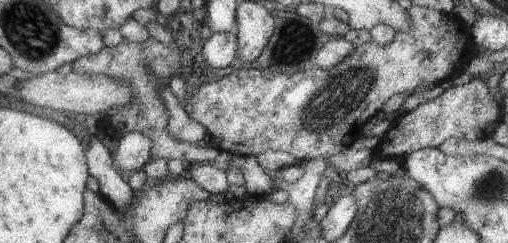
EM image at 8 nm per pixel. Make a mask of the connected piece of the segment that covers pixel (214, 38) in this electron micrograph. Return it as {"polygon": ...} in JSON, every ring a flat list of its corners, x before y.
{"polygon":[[236,31,214,32,204,44,202,56,213,68,225,68,238,52]]}

